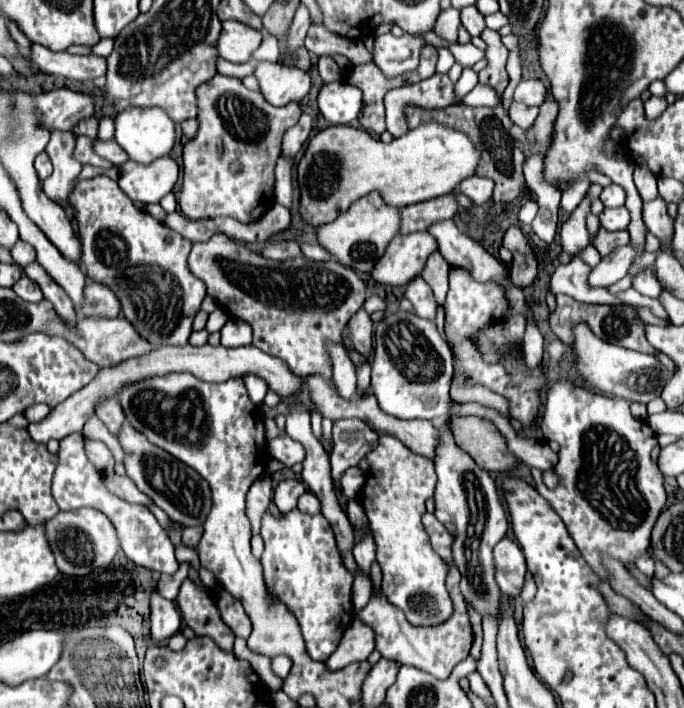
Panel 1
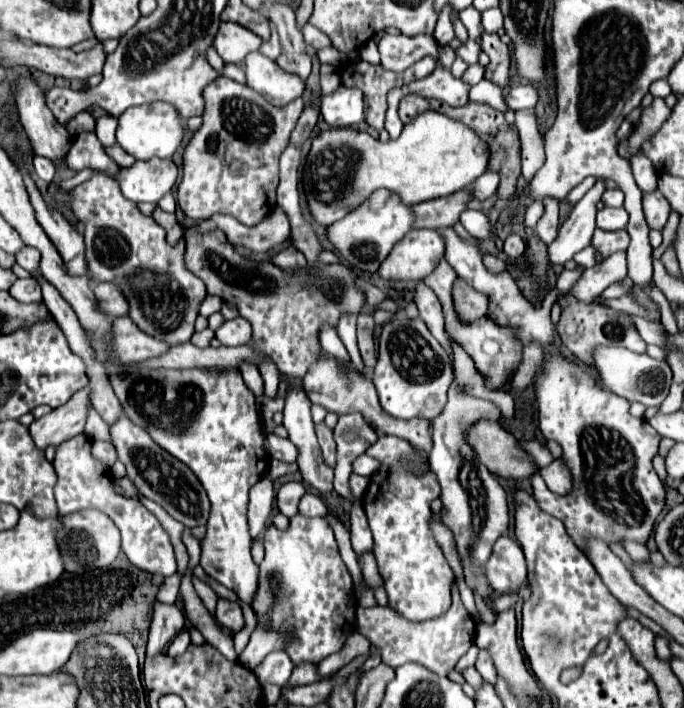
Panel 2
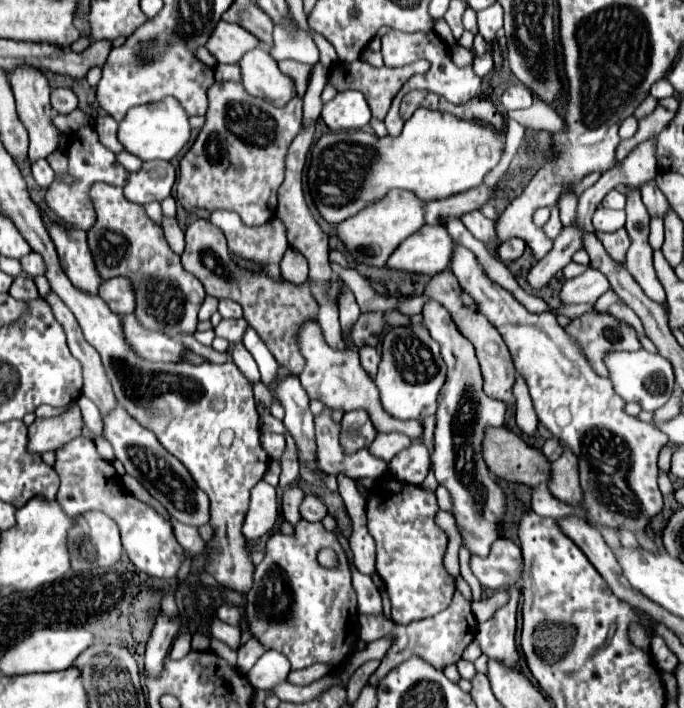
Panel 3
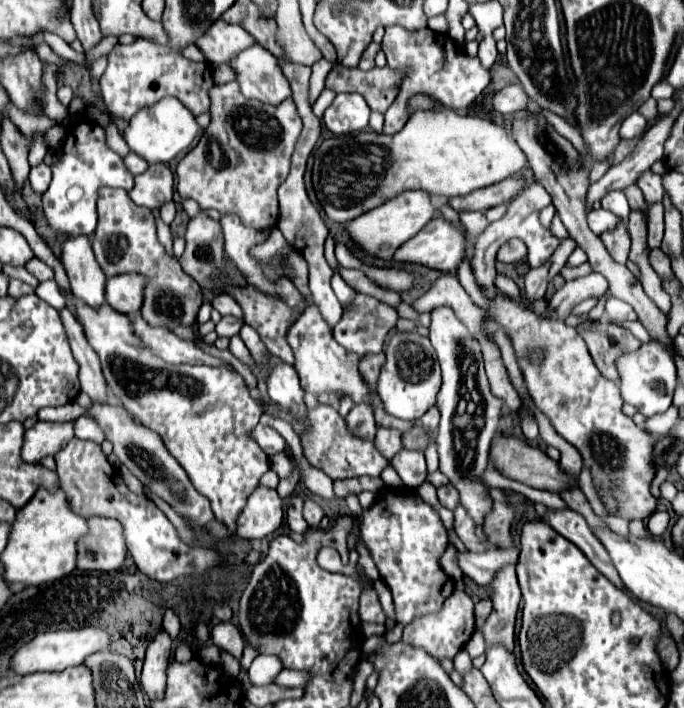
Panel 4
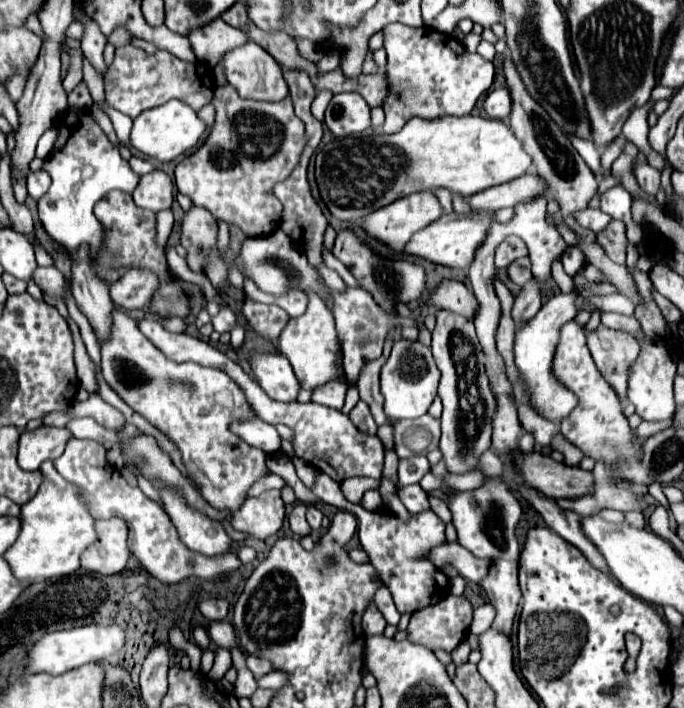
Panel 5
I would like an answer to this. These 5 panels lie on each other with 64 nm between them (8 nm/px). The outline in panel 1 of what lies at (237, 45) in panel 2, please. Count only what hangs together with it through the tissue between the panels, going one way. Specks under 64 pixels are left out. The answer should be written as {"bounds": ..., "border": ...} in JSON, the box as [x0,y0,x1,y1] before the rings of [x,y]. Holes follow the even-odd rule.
{"bounds":[218,20,262,62],"border":[[[238,20],[222,22],[222,34],[218,40],[218,52],[228,62],[248,62],[252,52],[262,42],[262,32],[254,30]]]}

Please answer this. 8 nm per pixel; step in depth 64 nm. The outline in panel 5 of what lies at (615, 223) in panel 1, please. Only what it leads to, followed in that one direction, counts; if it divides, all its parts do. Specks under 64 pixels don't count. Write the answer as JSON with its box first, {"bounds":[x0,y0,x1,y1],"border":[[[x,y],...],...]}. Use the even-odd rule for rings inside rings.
{"bounds":[576,208,612,234],"border":[[[586,208],[586,210],[582,210],[582,212],[576,214],[576,220],[580,222],[580,226],[590,228],[592,232],[598,234],[598,232],[602,232],[608,226],[608,222],[612,220],[612,216],[606,216],[600,210],[594,210],[594,208]]]}

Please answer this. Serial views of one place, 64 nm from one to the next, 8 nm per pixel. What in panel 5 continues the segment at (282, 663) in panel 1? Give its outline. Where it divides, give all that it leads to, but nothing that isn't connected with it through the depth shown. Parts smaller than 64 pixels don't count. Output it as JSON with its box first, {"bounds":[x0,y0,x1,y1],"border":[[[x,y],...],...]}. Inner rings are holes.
{"bounds":[246,656,274,680],"border":[[[248,656],[248,658],[246,658],[246,662],[248,662],[248,668],[250,668],[250,672],[254,674],[254,678],[256,678],[256,680],[258,680],[258,678],[262,678],[262,674],[268,674],[268,672],[272,672],[272,670],[274,670],[274,666],[270,666],[270,662],[268,662],[268,660],[262,660],[262,658]]]}

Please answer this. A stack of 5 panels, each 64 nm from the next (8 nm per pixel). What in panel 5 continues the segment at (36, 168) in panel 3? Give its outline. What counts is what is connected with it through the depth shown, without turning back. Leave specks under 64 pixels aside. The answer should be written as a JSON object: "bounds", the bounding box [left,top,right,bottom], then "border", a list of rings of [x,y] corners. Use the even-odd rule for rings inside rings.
{"bounds":[28,168,50,200],"border":[[[44,168],[38,170],[38,172],[28,174],[28,194],[34,200],[40,200],[44,196],[44,192],[48,190],[48,186],[50,186],[50,176]]]}

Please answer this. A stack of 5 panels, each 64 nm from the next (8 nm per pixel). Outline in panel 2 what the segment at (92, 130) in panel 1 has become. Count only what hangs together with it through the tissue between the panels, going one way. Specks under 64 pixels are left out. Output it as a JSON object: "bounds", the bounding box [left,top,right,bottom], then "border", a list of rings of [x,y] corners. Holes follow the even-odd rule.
{"bounds":[68,112,96,136],"border":[[[82,112],[82,114],[78,114],[76,118],[72,118],[72,122],[68,122],[68,132],[74,136],[74,134],[78,134],[78,132],[94,130],[94,126],[96,126],[96,120],[92,118],[92,114]]]}

